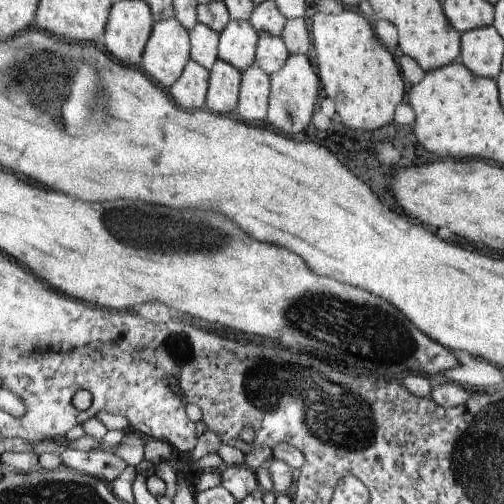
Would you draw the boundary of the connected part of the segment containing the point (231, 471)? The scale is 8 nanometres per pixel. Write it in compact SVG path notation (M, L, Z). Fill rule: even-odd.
M243 463L226 465L221 470L221 484L225 485L225 488L228 488L239 502L261 488L256 471L250 470Z

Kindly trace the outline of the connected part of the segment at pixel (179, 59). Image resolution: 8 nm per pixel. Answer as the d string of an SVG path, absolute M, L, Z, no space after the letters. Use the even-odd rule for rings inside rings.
M177 18L157 21L142 60L143 70L162 88L171 88L191 59L192 38L188 28Z

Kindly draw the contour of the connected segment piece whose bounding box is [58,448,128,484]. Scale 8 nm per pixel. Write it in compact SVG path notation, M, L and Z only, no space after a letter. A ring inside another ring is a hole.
M66 448L58 455L64 460L64 466L94 477L102 476L110 484L121 476L128 465L119 455L101 449L82 451Z

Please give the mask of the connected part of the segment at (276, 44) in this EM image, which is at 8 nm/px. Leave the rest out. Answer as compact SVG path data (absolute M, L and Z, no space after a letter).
M261 34L255 64L273 75L285 66L291 54L283 37Z

